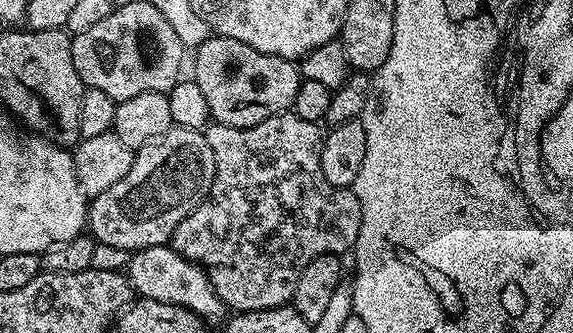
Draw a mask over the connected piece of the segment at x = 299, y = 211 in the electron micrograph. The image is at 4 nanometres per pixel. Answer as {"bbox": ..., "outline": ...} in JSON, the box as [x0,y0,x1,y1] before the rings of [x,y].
{"bbox":[171,114,361,312],"outline":[[[276,114],[263,124],[247,128],[210,124],[203,133],[211,152],[215,152],[215,180],[209,197],[191,216],[175,228],[171,245],[179,256],[201,266],[207,272],[215,292],[233,312],[270,310],[290,305],[295,296],[295,284],[303,276],[303,268],[315,256],[352,251],[359,236],[361,201],[352,189],[327,184],[321,163],[322,127],[303,120],[297,114]]]}

